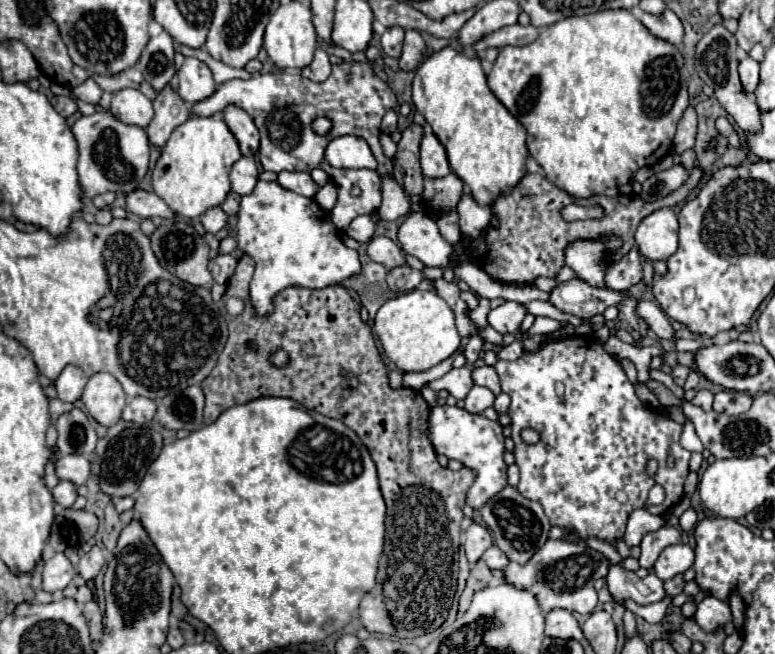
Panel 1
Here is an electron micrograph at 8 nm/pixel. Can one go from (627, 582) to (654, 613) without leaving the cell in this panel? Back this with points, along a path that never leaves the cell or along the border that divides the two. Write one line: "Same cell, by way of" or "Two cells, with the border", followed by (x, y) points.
Two cells, with the border (624, 606), (624, 603), (628, 599), (635, 601), (638, 605), (646, 606), (662, 601), (665, 598), (665, 596)

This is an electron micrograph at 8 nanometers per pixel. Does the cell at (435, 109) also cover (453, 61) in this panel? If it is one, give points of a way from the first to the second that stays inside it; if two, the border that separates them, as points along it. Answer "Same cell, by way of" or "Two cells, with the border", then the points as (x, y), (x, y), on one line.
Same cell, by way of (455, 88)

